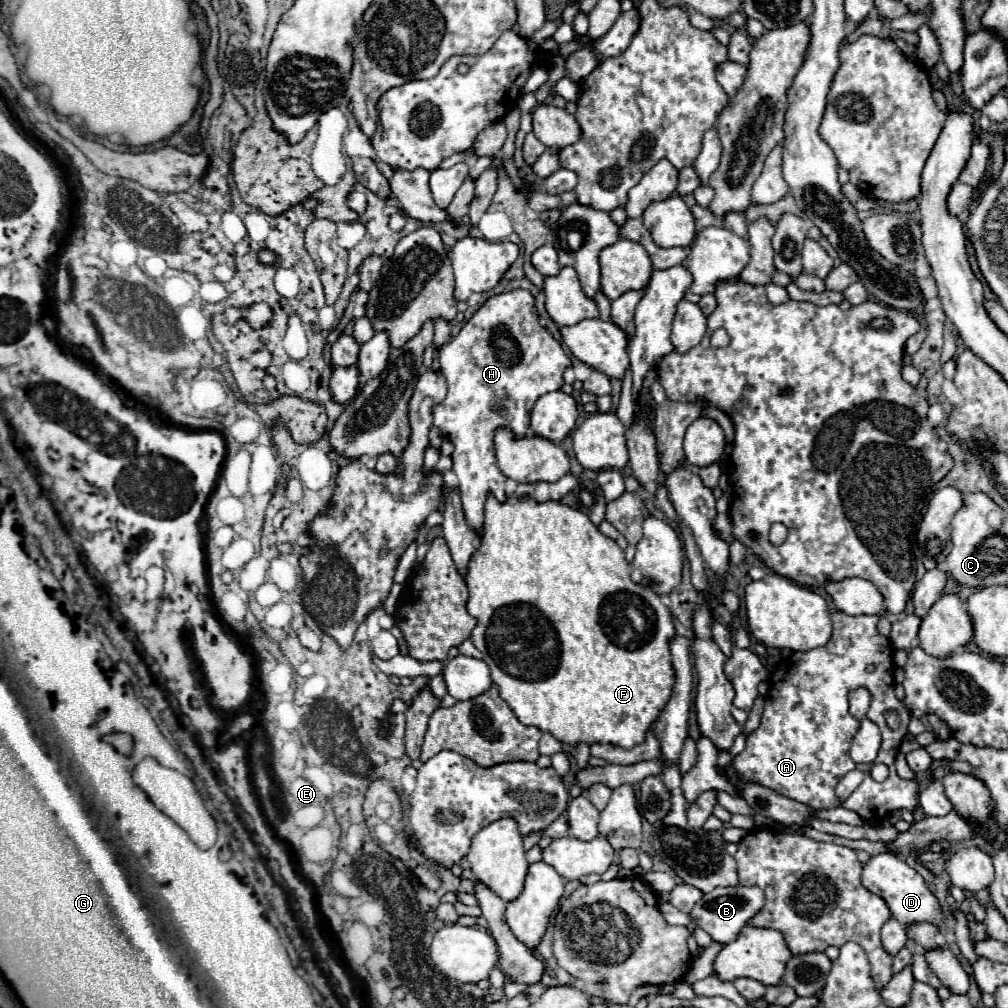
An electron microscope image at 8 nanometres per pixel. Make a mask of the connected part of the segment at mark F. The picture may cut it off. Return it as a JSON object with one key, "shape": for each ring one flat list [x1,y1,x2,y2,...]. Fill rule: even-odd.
{"shape":[[490,495,486,501,484,515,484,537,480,539,480,549,474,553,466,575,466,585,470,591,468,613,478,621,478,625,472,631,472,643,484,655,484,663,490,667,490,677,498,685,502,699,512,707,512,711,524,725,534,725,540,731,552,733,562,743,612,743,622,749,632,749,644,743,646,733,670,701,674,687,670,641,676,637,676,631,668,605,662,603,662,597,652,587,634,583,630,579,630,565,624,559,624,551,612,539,602,535,598,527,576,509,564,509,564,505,558,501,538,503,534,499,498,503]]}

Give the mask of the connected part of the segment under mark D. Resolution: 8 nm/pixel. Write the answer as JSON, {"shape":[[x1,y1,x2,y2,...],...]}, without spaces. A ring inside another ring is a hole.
{"shape":[[882,853,882,855,874,855,862,871,862,885,876,893,878,897,882,897,892,913,892,917,896,917,900,923,904,925,914,925,914,923,932,923,940,929,944,929,944,911,942,905,938,903,936,895,930,891,930,887,926,885,924,877,912,869,908,863,904,863,902,859,898,859,892,853]]}

